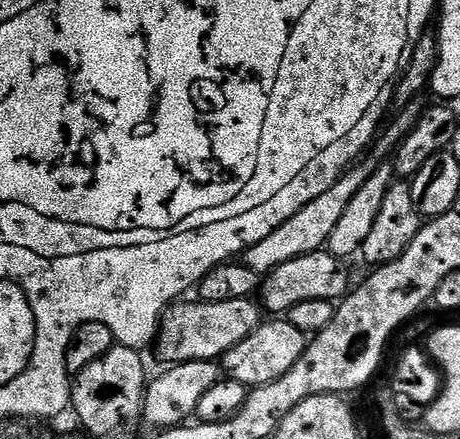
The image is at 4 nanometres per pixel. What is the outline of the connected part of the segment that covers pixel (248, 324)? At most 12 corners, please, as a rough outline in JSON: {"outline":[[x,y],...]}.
{"outline":[[252,298],[184,300],[161,317],[164,364],[223,359],[262,321]]}

